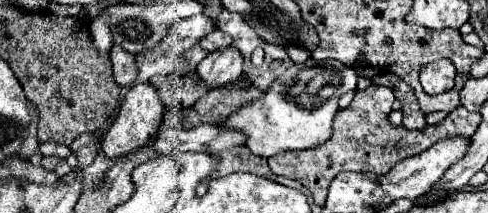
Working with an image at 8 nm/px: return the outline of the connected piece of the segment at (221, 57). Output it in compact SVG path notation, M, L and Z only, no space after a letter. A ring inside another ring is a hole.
M232 45L222 51L208 53L208 57L198 63L196 71L206 85L218 87L236 81L242 75L242 65L244 65L242 53L236 49L236 45Z

